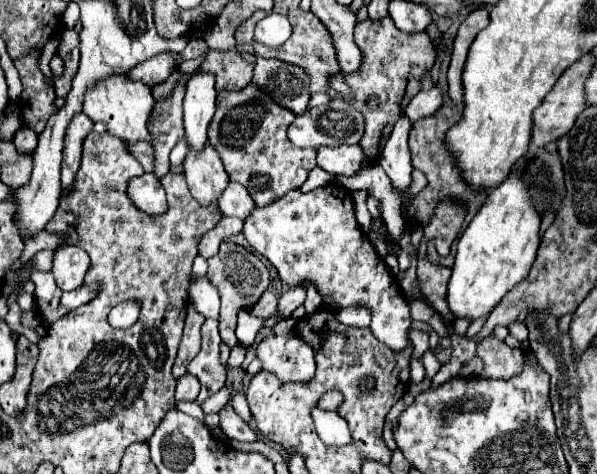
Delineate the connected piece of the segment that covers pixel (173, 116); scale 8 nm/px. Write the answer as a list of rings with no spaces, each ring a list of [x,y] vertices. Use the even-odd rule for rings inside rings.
[[[206,54],[196,59],[186,60],[181,63],[178,70],[181,72],[181,81],[177,84],[177,91],[163,103],[157,103],[153,117],[151,117],[151,129],[157,137],[155,149],[155,175],[163,179],[169,173],[169,153],[175,147],[175,143],[183,137],[183,113],[181,113],[181,101],[186,93],[186,84],[205,60]]]

